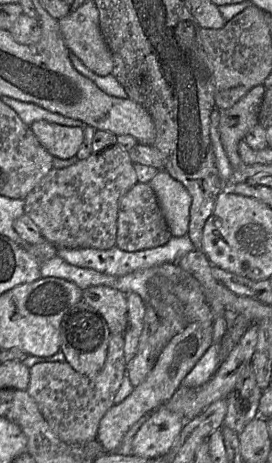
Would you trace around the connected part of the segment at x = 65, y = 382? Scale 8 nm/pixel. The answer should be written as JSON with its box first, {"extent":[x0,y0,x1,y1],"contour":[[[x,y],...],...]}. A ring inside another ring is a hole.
{"extent":[28,334,126,444],"contour":[[[110,334],[106,361],[102,369],[93,376],[76,372],[66,361],[39,362],[29,368],[28,394],[36,401],[44,419],[56,436],[68,444],[83,444],[97,438],[99,423],[105,413],[114,405],[114,398],[126,375],[124,360],[124,335]]]}

